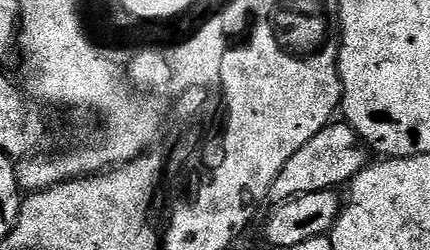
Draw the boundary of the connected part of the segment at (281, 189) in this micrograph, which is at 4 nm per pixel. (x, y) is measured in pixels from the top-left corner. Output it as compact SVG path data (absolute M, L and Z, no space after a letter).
M335 121L320 130L291 157L290 161L287 161L274 184L271 185L271 189L268 190L264 206L272 209L285 204L295 196L340 188L339 185L344 186L352 182L354 176L368 167L370 162L371 152L357 136L357 131L344 121Z

